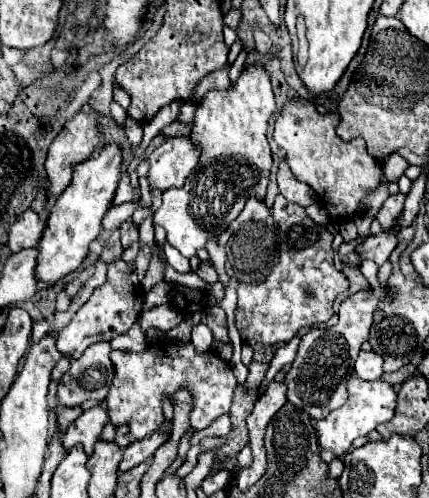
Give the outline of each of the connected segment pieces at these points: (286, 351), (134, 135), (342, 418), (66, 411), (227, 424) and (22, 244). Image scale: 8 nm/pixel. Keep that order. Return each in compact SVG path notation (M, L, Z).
M294 336L290 342L282 344L282 346L276 350L274 360L270 362L270 368L268 368L268 372L266 372L266 378L264 378L262 390L268 386L268 382L272 382L272 380L274 380L276 372L280 372L280 370L282 370L286 364L290 364L290 362L294 360L296 350L298 350L298 344L300 344L300 336Z
M127 116L124 128L131 148L133 149L141 142L143 137L143 125L141 122L136 122L136 120Z
M358 376L348 380L348 400L344 406L340 406L338 410L332 410L326 418L316 422L316 430L318 430L318 444L322 450L330 450L336 458L342 458L350 448L352 448L352 440L358 436L366 436L368 432L376 430L378 424L388 422L394 416L394 408L396 408L396 390L392 384L384 382L384 380L360 380Z
M56 406L56 424L58 424L58 432L64 432L84 410L80 406L76 408L66 408L66 406Z
M224 414L218 417L209 427L204 430L196 431L190 439L190 445L194 446L199 444L199 440L205 437L222 437L226 436L231 430L231 422L229 414Z
M24 210L8 230L8 248L10 252L20 252L24 248L36 248L38 238L44 230L44 220L32 210Z

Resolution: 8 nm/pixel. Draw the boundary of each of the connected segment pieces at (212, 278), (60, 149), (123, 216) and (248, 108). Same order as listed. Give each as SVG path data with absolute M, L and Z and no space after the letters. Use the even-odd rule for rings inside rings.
M202 260L200 266L198 266L198 270L196 270L196 274L198 274L206 284L214 284L214 282L218 280L218 274L216 274L214 264L212 264L210 260Z
M78 112L64 128L64 132L60 132L54 142L48 148L48 156L46 156L46 176L48 176L48 188L46 188L46 198L52 200L56 196L60 196L64 192L64 188L70 184L72 180L72 172L74 166L82 164L84 160L88 160L92 156L92 152L100 146L100 130L98 130L98 114L96 112Z
M124 202L124 204L120 204L120 206L112 206L112 208L106 212L106 216L104 216L104 220L102 220L102 226L104 226L106 230L110 230L110 232L112 232L112 230L118 230L124 220L132 218L134 210L136 210L136 202Z
M260 62L248 64L236 82L228 90L210 90L196 106L192 136L200 144L200 158L196 168L190 172L182 188L170 188L162 194L162 206L154 212L154 222L164 226L168 232L168 242L186 258L196 256L198 248L204 248L210 236L216 236L214 228L228 226L244 208L250 196L264 200L268 174L272 166L270 146L266 140L266 126L276 110L270 78Z

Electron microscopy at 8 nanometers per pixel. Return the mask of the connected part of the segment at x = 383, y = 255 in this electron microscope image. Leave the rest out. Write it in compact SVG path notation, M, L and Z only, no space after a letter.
M396 228L394 232L382 232L382 234L378 234L378 236L368 236L354 252L356 252L358 256L362 256L362 260L370 258L370 260L374 260L374 262L384 264L384 262L388 260L390 252L394 250L394 246L398 244L398 232L400 232L400 230L402 230L402 228Z

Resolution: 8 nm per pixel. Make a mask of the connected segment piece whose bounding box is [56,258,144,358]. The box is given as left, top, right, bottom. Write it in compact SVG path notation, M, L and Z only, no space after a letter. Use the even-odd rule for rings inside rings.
M116 258L108 266L108 278L106 282L92 292L92 296L80 306L80 310L74 314L74 318L60 330L56 338L56 348L62 354L70 354L72 358L80 358L82 352L100 340L112 340L132 328L132 324L138 320L144 304L144 290L136 276L134 262L124 262L122 258Z

